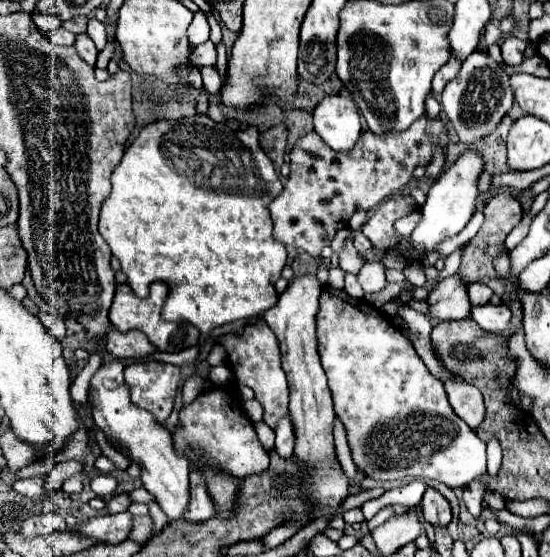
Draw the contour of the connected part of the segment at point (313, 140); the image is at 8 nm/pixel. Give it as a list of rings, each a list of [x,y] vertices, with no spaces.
[[[426,113],[414,121],[406,131],[390,131],[390,133],[372,133],[370,129],[360,133],[358,143],[350,151],[334,151],[330,149],[316,131],[306,133],[296,141],[290,151],[290,177],[284,185],[284,191],[270,203],[270,215],[274,221],[274,237],[284,245],[294,245],[304,249],[314,259],[320,259],[320,251],[332,243],[334,235],[344,229],[350,217],[356,211],[372,211],[392,195],[400,193],[412,179],[412,171],[420,165],[428,165],[434,157],[434,145],[442,147],[448,145],[448,129],[440,119],[430,119]]]

